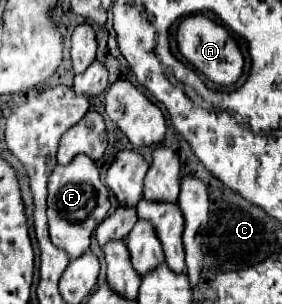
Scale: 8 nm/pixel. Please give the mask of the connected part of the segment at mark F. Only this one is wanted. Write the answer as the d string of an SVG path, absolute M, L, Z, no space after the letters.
M76 155L68 165L58 165L48 179L48 225L56 247L66 249L70 259L90 249L92 233L104 221L110 209L108 187L100 181L96 163L88 155Z

